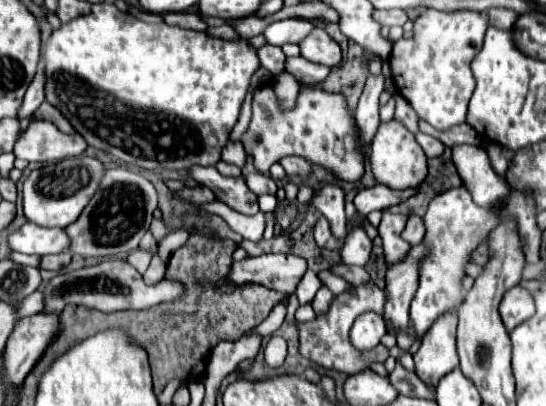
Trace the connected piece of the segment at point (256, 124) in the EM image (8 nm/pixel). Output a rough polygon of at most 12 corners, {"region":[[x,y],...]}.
{"region":[[271,85],[253,95],[241,141],[255,169],[299,155],[339,179],[363,175],[343,95],[301,85],[281,113]]}

